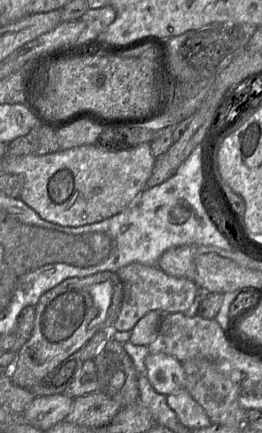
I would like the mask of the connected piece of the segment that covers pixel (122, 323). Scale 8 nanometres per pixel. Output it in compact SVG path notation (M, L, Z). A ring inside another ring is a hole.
M133 262L121 267L116 273L123 283L124 294L119 314L113 324L113 330L131 331L136 323L151 311L184 313L192 305L199 290L193 280L170 276L157 265Z

